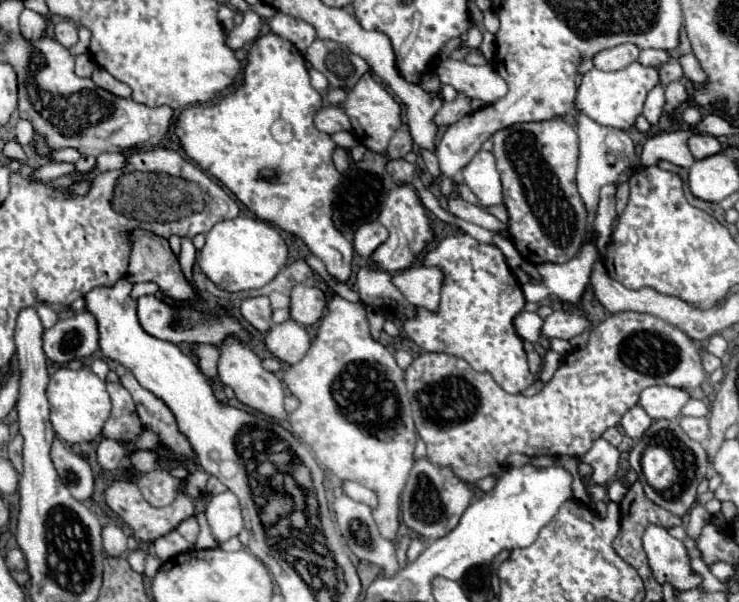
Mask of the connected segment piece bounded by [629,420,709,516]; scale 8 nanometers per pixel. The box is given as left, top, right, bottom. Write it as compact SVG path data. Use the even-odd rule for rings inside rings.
M655 420L655 422L649 426L647 436L643 436L643 438L633 446L633 450L631 450L629 462L631 462L631 468L637 470L637 472L641 472L641 466L639 466L639 448L641 448L641 444L645 444L645 440L647 440L647 444L659 444L661 448L665 448L665 450L673 456L675 466L677 466L677 470L679 470L679 478L677 478L677 482L671 486L671 490L665 490L665 492L657 492L655 488L651 488L651 486L645 482L643 474L641 474L639 480L643 482L645 492L649 492L649 498L653 498L655 504L663 506L665 510L669 510L669 512L673 512L673 514L677 514L677 516L683 516L683 514L689 510L689 506L695 502L697 486L699 486L699 482L705 478L705 474L707 474L709 462L707 462L707 456L705 456L705 448L703 448L699 442L691 440L689 436L685 436L685 432L681 430L681 426L679 426L677 420Z

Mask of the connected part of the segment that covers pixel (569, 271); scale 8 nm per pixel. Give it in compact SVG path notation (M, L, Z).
M587 242L581 246L579 254L565 264L541 264L537 270L541 282L527 282L523 294L527 302L541 302L549 294L555 294L559 300L577 304L585 286L589 284L589 272L599 260L595 244Z

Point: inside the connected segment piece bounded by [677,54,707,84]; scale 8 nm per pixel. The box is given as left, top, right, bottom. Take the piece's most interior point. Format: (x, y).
(691, 69)

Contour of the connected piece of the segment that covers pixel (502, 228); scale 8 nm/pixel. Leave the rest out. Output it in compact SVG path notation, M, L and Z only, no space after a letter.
M451 194L449 196L449 212L453 216L457 216L457 218L463 218L467 222L473 222L473 224L477 224L481 228L487 228L491 232L497 232L497 234L507 232L507 224L503 224L501 220L497 220L493 214L485 212L483 208L461 200L457 194Z

